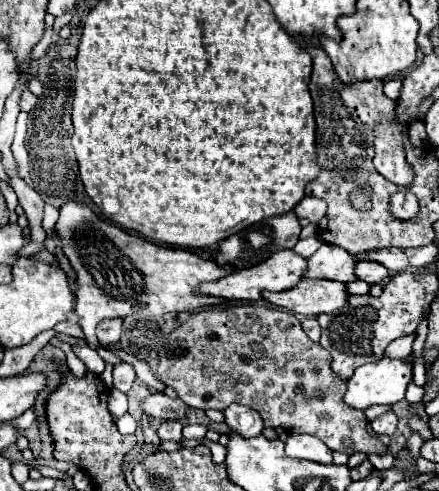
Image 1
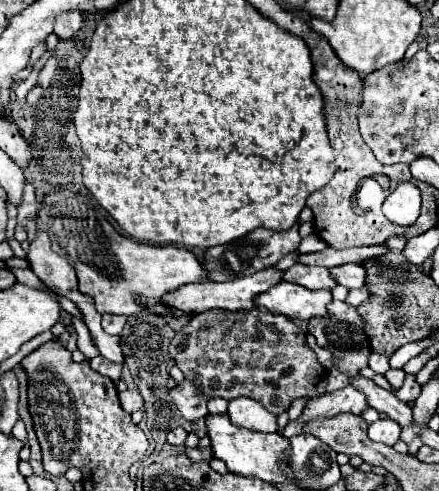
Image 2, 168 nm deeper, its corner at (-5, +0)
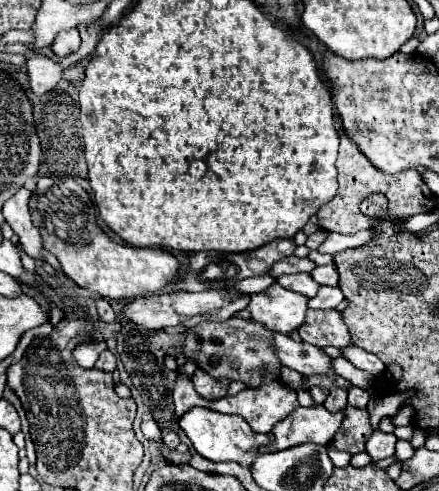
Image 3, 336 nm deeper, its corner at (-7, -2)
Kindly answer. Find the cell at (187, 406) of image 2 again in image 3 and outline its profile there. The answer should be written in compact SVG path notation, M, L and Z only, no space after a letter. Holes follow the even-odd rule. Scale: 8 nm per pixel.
M197 369L193 373L193 385L195 385L195 391L199 395L203 395L205 399L221 399L227 395L227 389L229 389L229 383L231 381L223 381L223 379L213 379L211 375L203 373L203 369Z

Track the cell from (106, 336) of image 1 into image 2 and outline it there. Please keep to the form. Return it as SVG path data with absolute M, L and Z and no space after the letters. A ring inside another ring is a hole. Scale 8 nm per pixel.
M103 315L103 331L109 335L121 335L125 325L125 315Z

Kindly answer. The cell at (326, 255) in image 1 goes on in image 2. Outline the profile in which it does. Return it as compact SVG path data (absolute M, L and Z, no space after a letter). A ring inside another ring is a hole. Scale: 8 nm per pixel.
M293 265L285 271L285 281L291 283L299 283L301 287L307 289L333 289L337 285L337 281L333 279L333 275L329 275L327 267L311 267L311 265Z

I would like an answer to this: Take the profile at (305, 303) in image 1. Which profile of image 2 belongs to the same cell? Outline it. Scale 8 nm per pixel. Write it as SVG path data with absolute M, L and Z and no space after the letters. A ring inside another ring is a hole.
M279 283L277 287L261 293L255 303L267 307L273 313L281 313L289 319L311 319L323 317L327 313L327 305L333 301L329 289L309 291L297 283Z

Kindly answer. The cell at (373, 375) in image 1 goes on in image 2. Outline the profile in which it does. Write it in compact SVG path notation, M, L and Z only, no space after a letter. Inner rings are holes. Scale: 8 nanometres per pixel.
M345 387L345 389L337 389L333 393L327 393L327 395L321 395L321 397L315 397L307 403L305 411L301 413L299 419L291 421L285 429L283 429L283 437L293 437L293 435L299 435L303 433L301 425L309 419L317 419L317 417L333 417L337 413L357 413L361 415L365 409L369 409L369 403L365 399L365 395L361 395L361 391L357 391L357 387Z

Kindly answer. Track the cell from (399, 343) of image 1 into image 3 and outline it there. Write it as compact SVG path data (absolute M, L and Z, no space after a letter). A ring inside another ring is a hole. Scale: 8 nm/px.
M349 345L347 349L339 349L339 351L341 351L341 357L345 357L349 363L353 363L361 371L367 371L371 375L381 375L385 371L383 361L379 357L367 353L365 349L359 349L355 345Z

